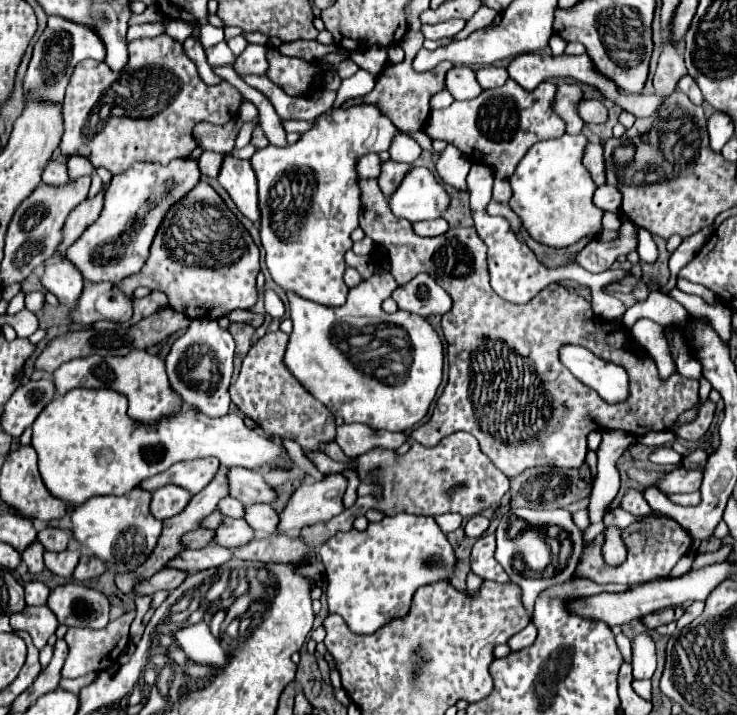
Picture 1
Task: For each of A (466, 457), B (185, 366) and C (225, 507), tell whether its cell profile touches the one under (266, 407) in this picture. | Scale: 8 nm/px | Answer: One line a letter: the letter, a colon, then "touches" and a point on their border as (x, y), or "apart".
A: touches (312, 451)
B: touches (229, 392)
C: apart

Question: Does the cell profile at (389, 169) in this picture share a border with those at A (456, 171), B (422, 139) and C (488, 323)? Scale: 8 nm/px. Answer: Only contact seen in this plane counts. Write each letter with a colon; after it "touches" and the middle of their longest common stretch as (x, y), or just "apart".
A: apart
B: apart
C: touches (380, 189)

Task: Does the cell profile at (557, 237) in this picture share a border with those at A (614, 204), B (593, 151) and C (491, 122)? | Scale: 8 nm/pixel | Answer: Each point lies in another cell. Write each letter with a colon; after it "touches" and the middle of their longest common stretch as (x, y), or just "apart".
A: touches (593, 201)
B: touches (585, 166)
C: touches (521, 159)

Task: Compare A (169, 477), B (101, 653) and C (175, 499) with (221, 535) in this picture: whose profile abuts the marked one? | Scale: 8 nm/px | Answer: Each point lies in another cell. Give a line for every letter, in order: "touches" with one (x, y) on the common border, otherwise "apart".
A: apart
B: apart
C: apart

